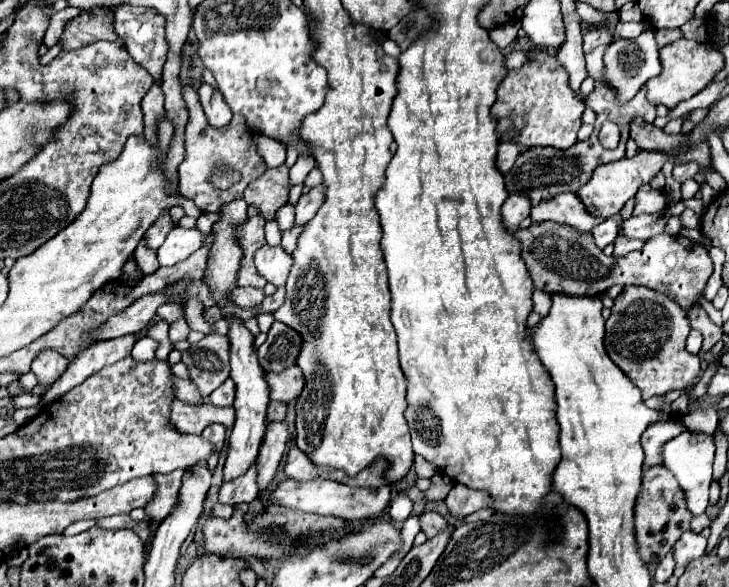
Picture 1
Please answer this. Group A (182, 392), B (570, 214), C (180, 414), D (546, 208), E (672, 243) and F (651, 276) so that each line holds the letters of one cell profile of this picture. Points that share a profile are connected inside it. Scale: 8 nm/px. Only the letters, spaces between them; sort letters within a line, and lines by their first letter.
A
B D
C
E F

